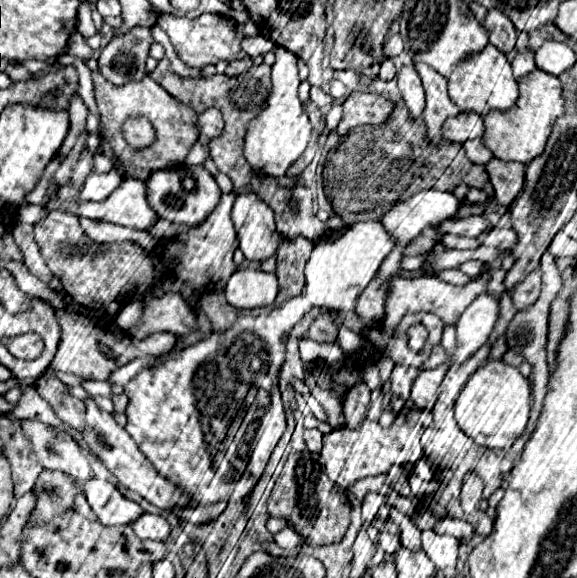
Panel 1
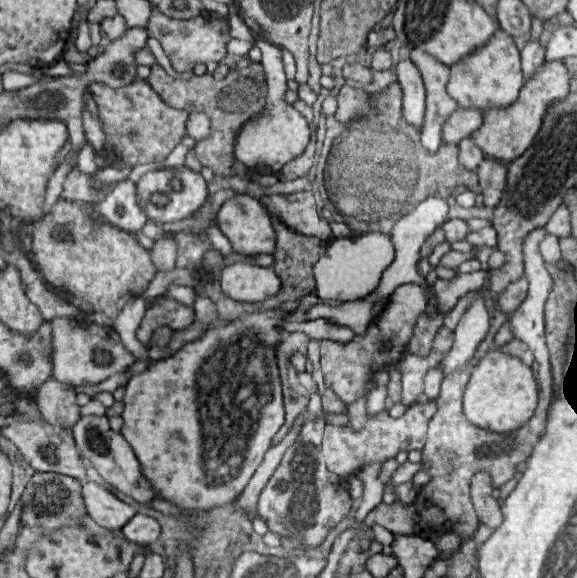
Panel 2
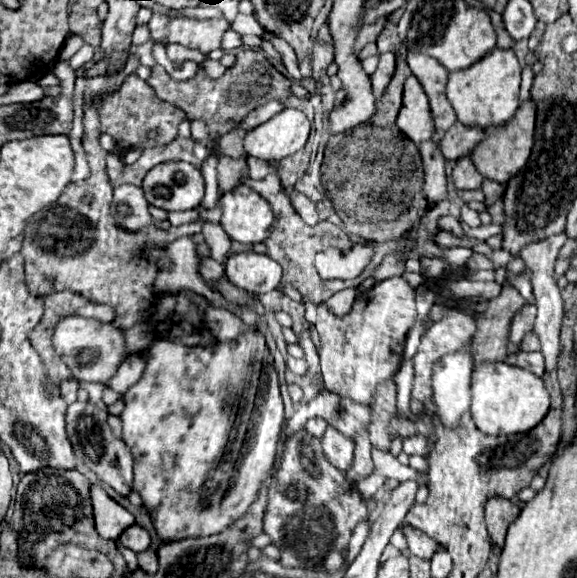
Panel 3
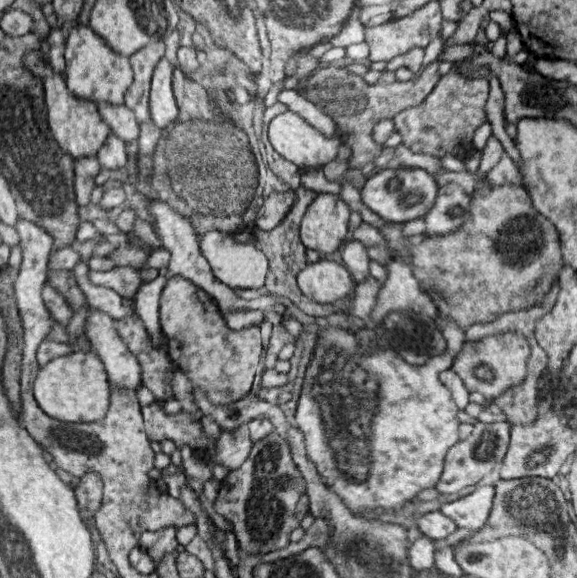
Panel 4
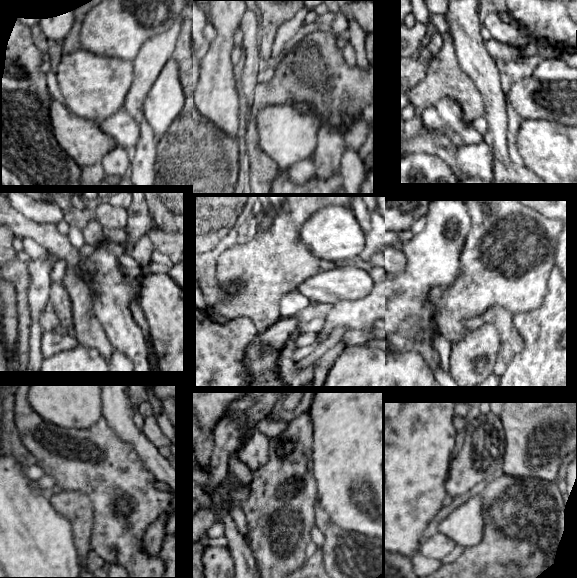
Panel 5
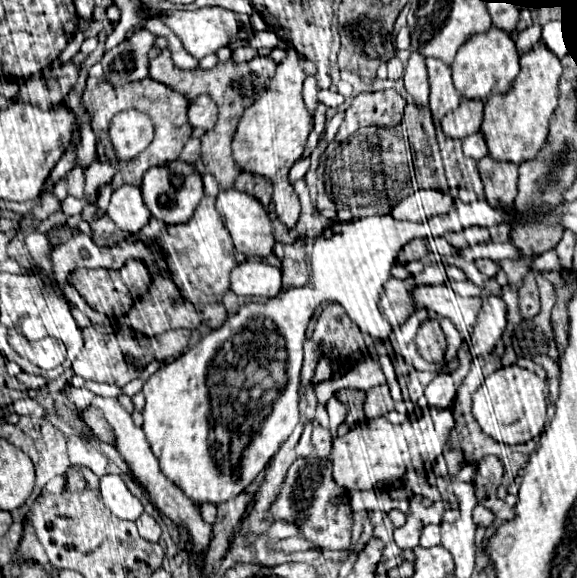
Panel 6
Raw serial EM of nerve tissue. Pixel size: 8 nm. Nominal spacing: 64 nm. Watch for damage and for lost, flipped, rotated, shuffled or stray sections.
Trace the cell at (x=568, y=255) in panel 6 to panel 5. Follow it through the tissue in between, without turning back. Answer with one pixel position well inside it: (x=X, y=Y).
(x=8, y=180)

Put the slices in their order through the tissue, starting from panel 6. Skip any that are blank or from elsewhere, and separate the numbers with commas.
6, 1, 2, 4, 3, 5

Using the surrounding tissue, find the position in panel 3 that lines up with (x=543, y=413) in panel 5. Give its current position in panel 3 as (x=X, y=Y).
(x=20, y=398)

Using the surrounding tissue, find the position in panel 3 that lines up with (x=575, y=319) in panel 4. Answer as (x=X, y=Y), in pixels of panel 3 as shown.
(x=3, y=298)

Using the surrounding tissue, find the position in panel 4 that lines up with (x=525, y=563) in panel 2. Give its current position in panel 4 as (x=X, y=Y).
(x=52, y=549)

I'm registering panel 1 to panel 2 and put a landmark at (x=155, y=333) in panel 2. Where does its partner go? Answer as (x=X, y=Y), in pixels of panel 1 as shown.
(x=156, y=336)

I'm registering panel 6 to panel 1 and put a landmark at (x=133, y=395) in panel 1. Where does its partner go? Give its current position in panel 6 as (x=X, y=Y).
(x=151, y=396)

